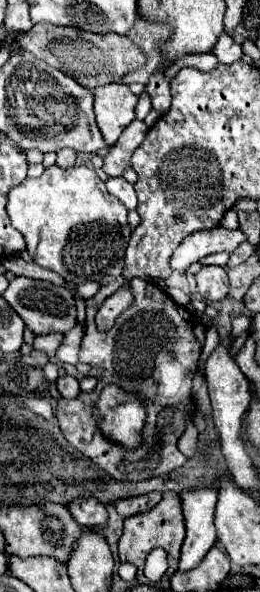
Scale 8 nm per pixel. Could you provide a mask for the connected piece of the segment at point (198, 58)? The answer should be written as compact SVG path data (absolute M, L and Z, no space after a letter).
M212 53L186 55L178 59L167 69L167 80L171 82L172 78L174 78L183 67L191 66L201 71L211 71L217 67L218 64L217 58Z

